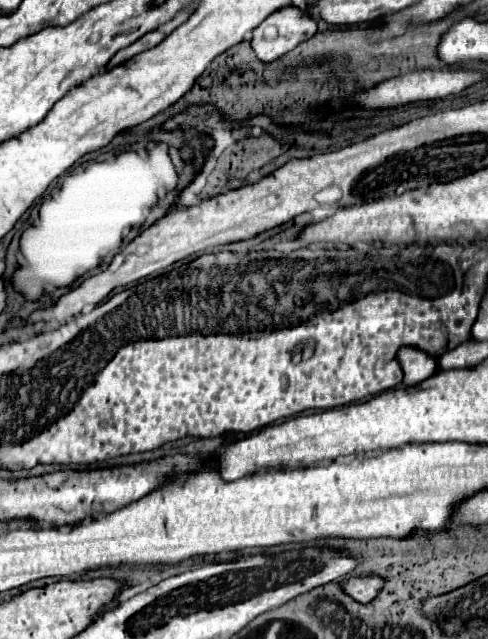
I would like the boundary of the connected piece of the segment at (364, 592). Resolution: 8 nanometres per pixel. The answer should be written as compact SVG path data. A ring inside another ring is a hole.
M370 576L370 578L350 578L350 580L344 582L344 588L354 600L366 604L378 594L378 590L382 588L382 580L374 578L374 576Z

